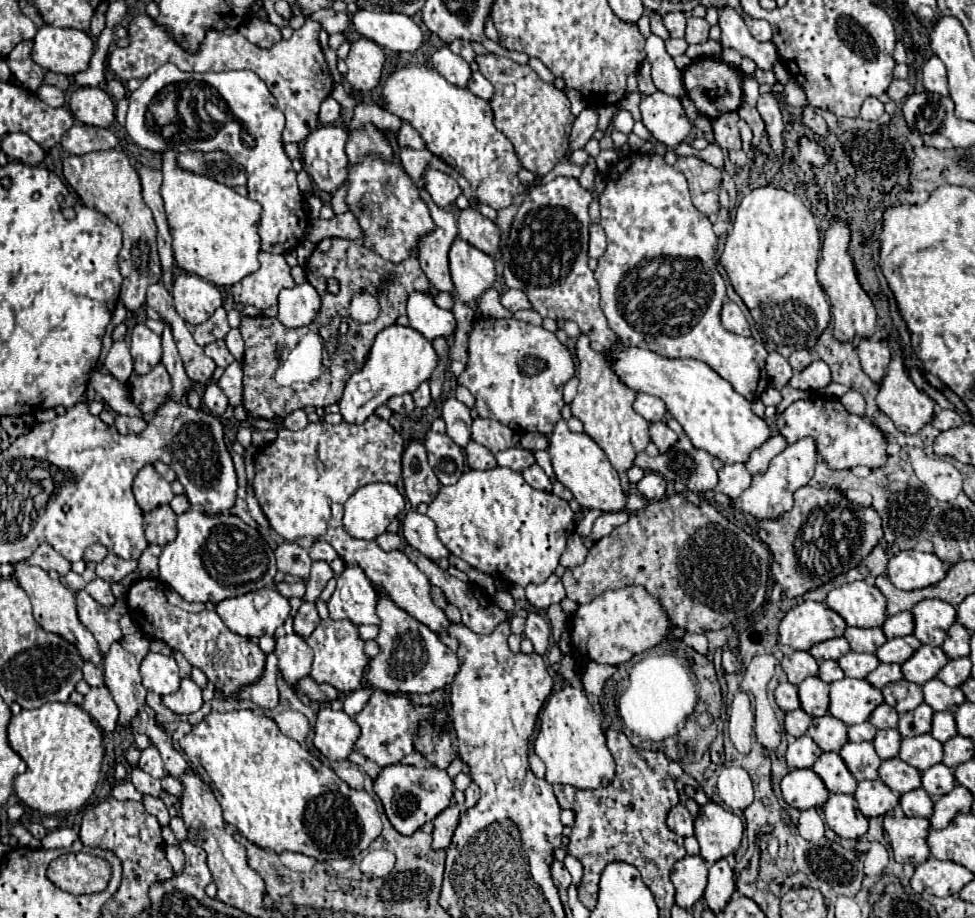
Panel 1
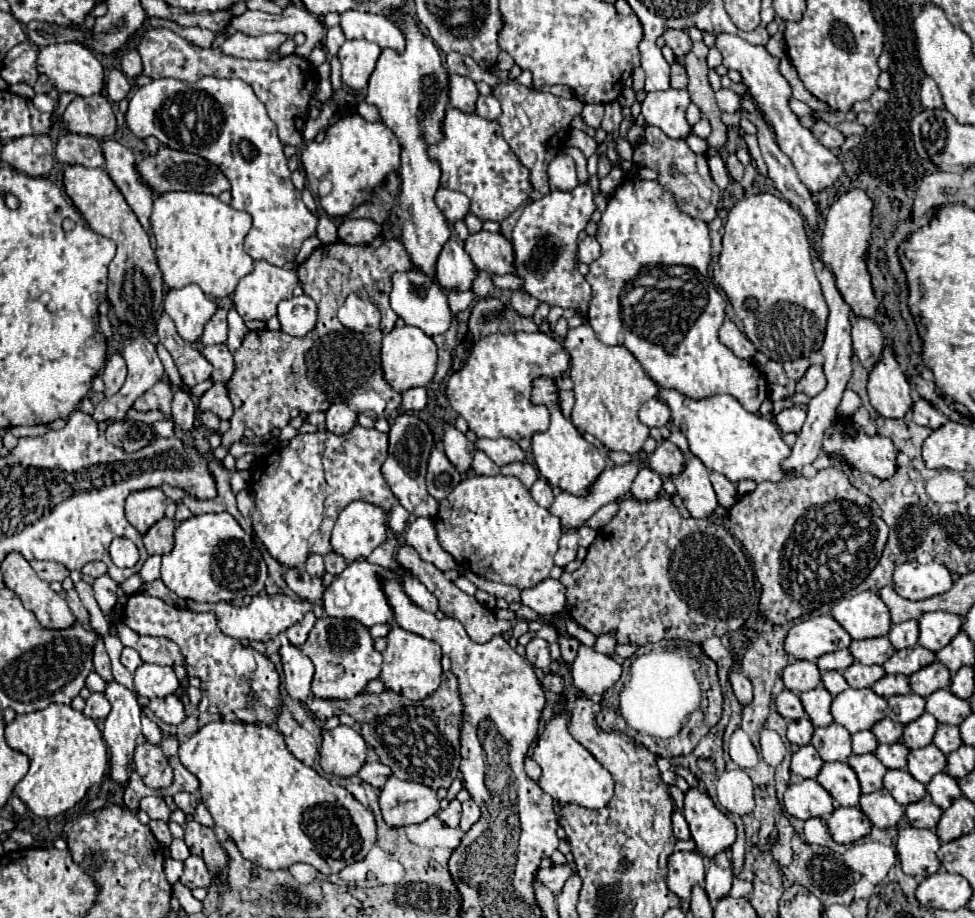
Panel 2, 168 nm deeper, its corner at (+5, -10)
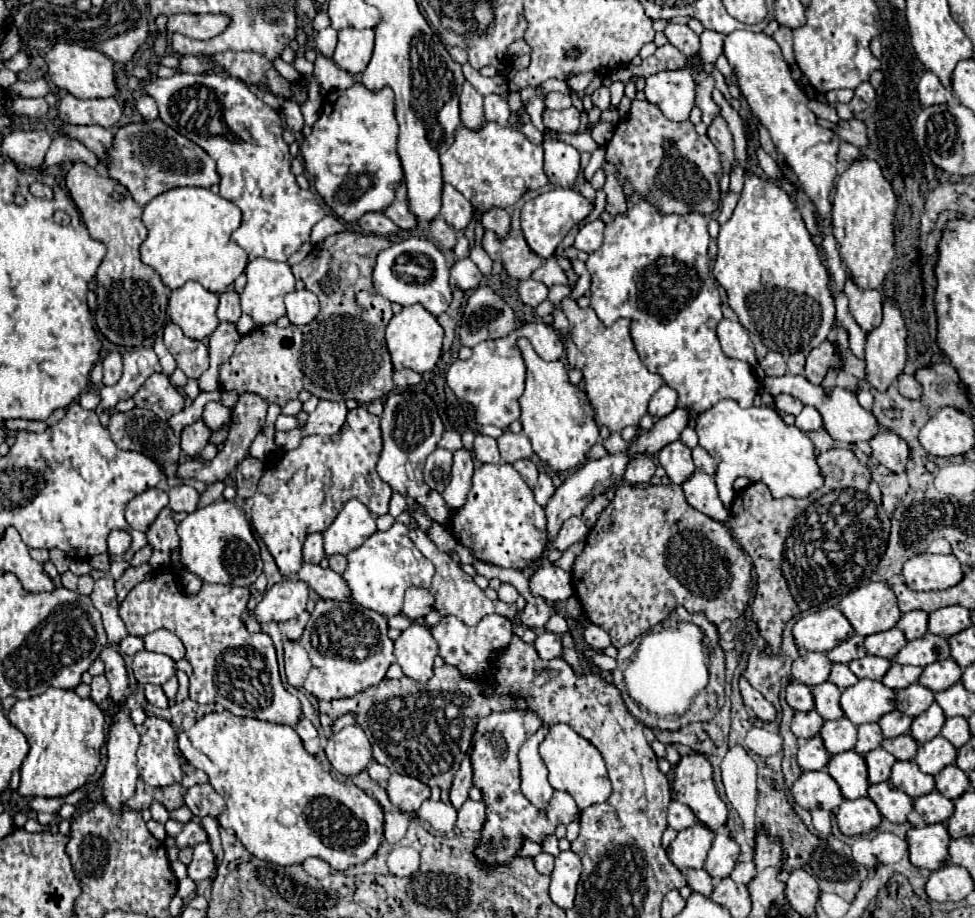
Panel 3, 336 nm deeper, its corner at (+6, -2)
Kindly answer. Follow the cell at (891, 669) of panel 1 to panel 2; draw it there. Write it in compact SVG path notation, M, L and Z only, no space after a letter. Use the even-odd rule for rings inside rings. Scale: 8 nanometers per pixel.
M886 674L882 676L874 686L872 690L878 694L878 696L884 696L884 698L890 698L890 696L896 696L896 694L908 694L910 692L910 686L908 686L908 676L902 676L902 674Z

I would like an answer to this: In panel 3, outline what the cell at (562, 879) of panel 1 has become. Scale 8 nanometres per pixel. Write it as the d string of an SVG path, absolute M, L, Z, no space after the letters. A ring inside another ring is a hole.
M541 852L541 854L537 854L533 860L535 860L535 868L537 868L537 872L551 874L551 868L553 868L553 862L555 862L555 858L553 858L551 854Z

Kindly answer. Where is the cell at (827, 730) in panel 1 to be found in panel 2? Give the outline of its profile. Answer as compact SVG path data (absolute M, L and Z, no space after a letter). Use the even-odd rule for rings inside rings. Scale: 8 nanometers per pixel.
M830 724L824 728L816 728L812 734L812 746L818 750L824 762L846 762L852 754L850 748L850 732L840 724Z

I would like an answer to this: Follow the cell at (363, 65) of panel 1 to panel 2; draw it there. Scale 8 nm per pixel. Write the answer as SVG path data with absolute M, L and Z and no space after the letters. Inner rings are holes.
M346 40L338 50L342 64L342 82L356 94L362 94L368 86L368 78L376 68L380 48L368 40Z

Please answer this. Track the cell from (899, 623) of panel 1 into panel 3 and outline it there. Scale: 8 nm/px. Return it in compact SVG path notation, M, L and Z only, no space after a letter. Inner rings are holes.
M913 610L913 612L905 612L897 624L897 628L903 630L907 640L915 640L919 636L923 636L927 632L927 620L929 614L923 610Z

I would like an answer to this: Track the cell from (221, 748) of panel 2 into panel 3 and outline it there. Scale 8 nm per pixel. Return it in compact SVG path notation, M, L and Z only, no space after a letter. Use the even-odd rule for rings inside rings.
M227 710L221 714L213 712L197 720L191 730L179 732L179 750L189 764L209 776L215 792L225 798L227 810L221 814L219 824L223 828L231 828L255 858L279 866L293 866L315 856L329 862L335 870L347 870L349 866L367 862L379 850L383 840L381 804L350 780L333 780L333 776L321 768L319 760L303 748L299 734L291 726L271 724L257 718L239 718ZM285 808L297 814L297 822L293 826L283 826L279 822L279 812Z

